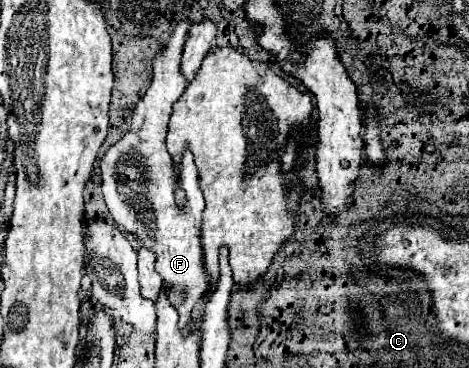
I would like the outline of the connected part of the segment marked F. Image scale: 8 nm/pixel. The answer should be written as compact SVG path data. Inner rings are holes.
M181 20L175 26L169 42L155 54L153 80L133 110L131 130L101 158L101 190L109 214L125 232L133 234L143 248L155 252L155 270L163 278L165 296L179 312L183 334L187 334L191 328L193 304L199 302L199 298L203 298L209 290L209 274L205 274L201 250L201 214L205 208L205 198L197 186L197 168L189 150L183 152L181 168L175 168L165 146L171 108L187 86L179 66L189 26L191 20ZM177 188L185 192L183 206L179 206L175 200Z

